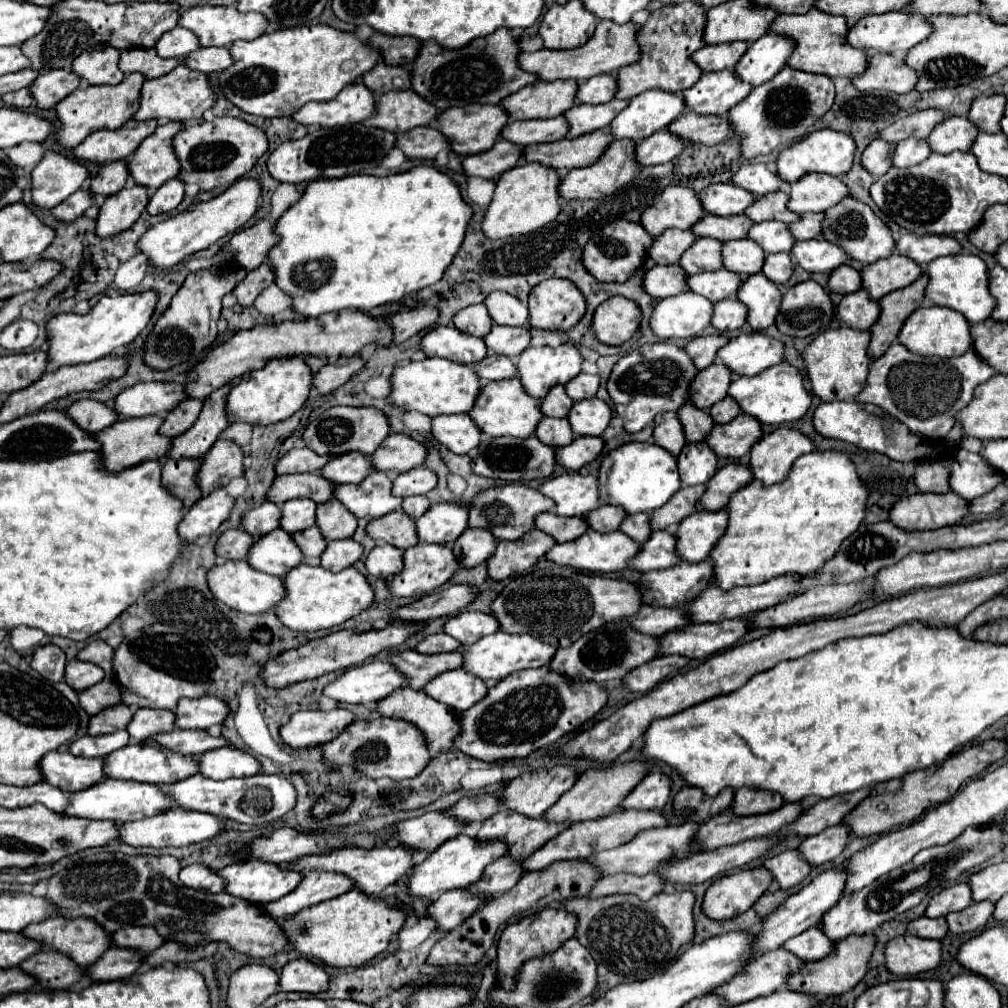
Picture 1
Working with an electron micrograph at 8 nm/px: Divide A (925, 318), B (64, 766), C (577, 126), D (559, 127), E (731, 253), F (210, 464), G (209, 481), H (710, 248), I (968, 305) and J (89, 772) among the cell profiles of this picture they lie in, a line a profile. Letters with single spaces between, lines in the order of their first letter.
A
B J
C
D
E
F G
H
I

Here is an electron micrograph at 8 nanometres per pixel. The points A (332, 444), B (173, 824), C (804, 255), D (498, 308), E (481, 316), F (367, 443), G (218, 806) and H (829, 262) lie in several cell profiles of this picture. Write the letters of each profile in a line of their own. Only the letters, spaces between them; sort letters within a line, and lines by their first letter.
A F
B
C H
D
E
G

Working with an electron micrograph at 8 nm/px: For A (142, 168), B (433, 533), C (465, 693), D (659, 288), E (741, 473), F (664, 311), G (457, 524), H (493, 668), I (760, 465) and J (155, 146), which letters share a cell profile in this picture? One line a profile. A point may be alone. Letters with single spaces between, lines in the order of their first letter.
A J
B G
C
D
E
F
H
I

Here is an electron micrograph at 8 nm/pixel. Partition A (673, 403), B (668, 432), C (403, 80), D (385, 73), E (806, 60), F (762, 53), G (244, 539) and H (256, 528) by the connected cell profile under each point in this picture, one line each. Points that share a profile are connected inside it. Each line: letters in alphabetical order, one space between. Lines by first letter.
A
B
C D
E
F
G
H

